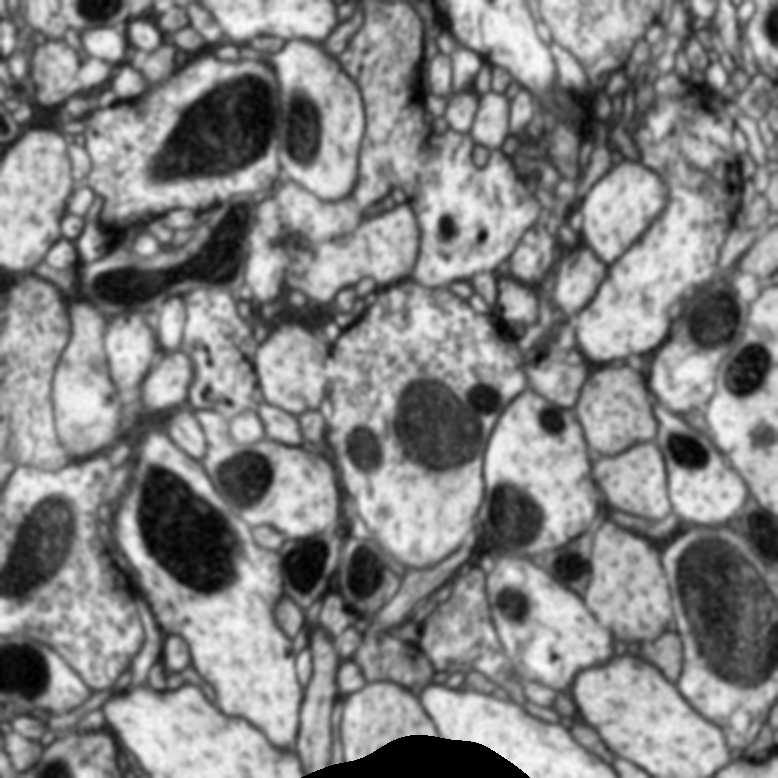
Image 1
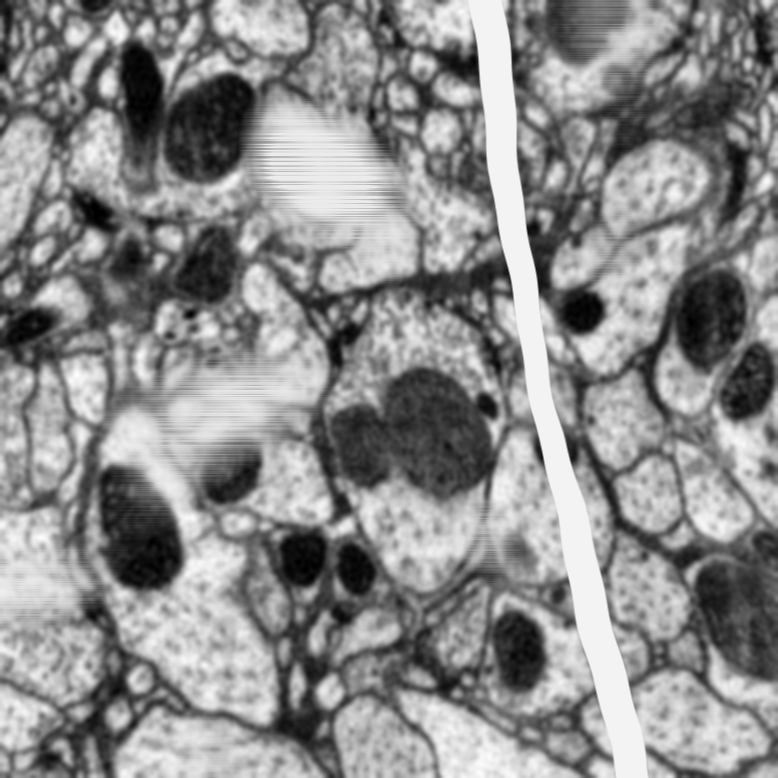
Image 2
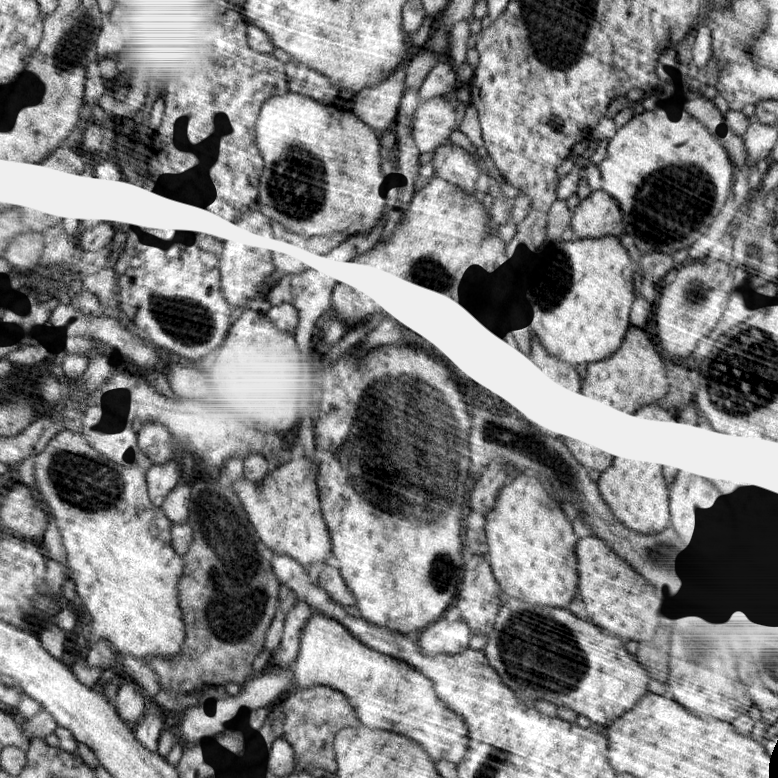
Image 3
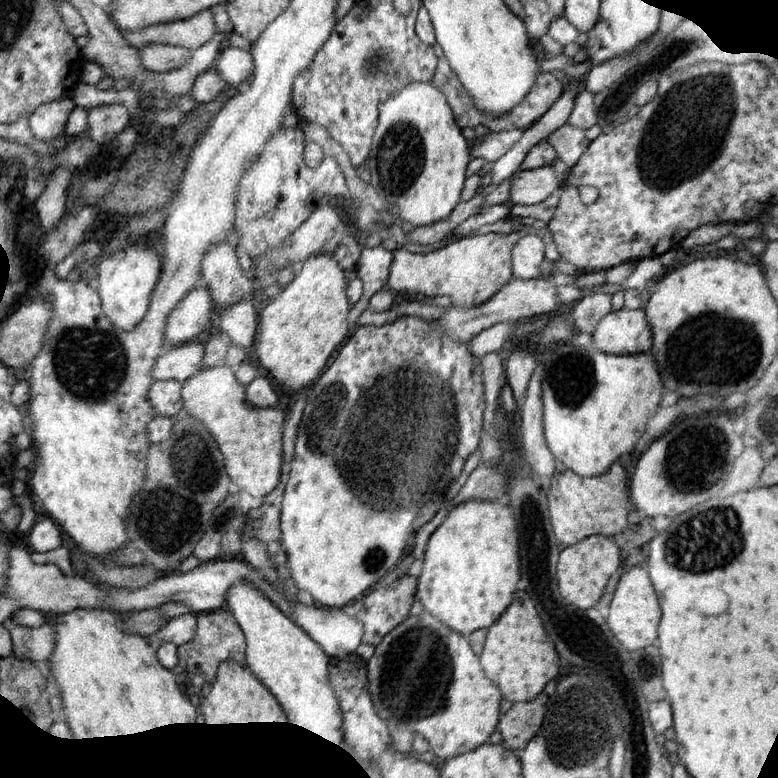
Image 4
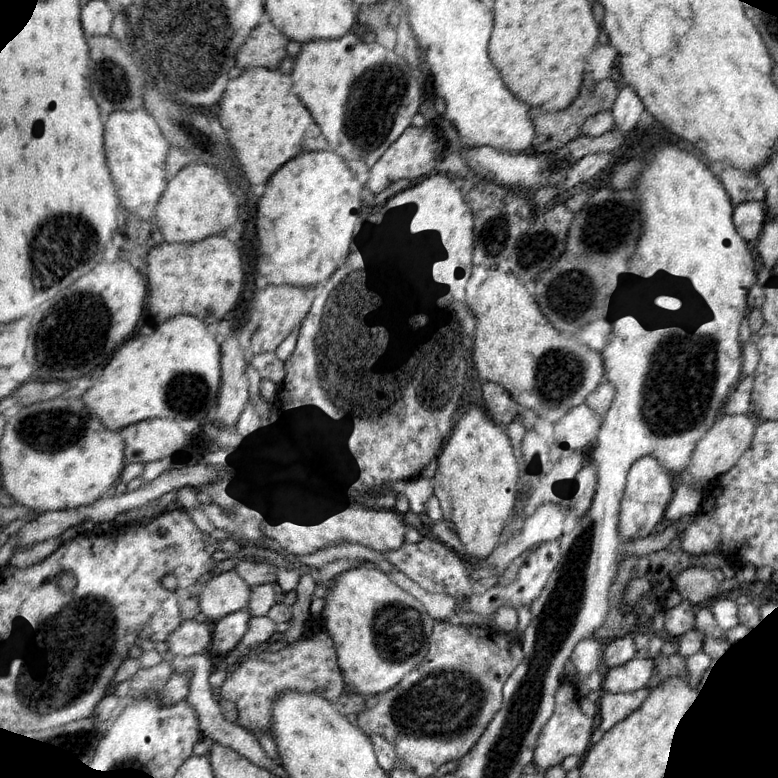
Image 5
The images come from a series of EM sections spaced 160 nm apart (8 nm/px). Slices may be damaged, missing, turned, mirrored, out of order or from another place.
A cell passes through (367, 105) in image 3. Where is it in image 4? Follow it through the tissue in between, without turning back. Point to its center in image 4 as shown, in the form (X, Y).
(495, 145)

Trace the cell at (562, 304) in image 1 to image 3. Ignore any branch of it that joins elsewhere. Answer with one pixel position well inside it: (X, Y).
(600, 215)

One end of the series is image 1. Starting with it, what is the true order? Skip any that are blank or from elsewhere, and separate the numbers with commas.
1, 2, 5, 4, 3

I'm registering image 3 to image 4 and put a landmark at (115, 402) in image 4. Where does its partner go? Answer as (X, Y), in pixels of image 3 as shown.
(150, 520)

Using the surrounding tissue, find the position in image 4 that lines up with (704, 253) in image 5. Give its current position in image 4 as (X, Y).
(95, 506)

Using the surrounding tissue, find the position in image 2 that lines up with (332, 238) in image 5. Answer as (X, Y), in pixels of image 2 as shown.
(507, 510)

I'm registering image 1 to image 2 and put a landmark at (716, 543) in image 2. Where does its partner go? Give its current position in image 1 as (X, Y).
(701, 525)

